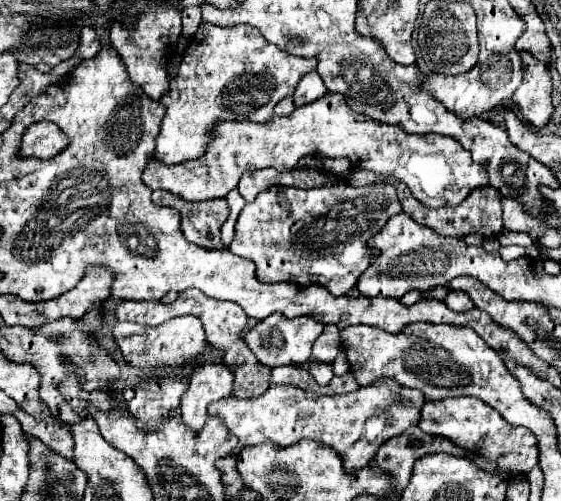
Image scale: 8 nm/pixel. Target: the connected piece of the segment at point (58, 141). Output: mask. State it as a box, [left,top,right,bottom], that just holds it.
[20,122,68,158]

